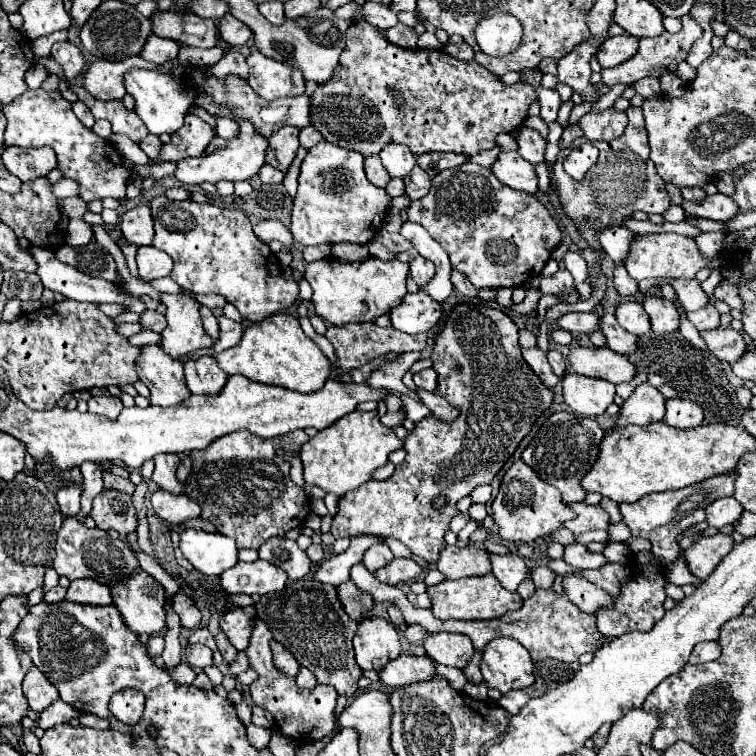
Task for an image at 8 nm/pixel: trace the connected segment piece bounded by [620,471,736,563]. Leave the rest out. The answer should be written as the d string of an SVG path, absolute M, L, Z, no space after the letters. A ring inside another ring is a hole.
M732 471L732 475L716 475L712 479L704 479L704 483L696 483L696 487L684 487L680 491L662 491L662 493L644 495L644 499L636 503L620 505L620 511L624 517L622 521L630 527L634 537L644 537L652 543L652 551L656 557L660 557L664 563L672 563L680 553L680 545L676 543L678 533L682 533L694 523L704 521L706 519L704 511L710 503L734 493L734 481L736 481L736 473Z

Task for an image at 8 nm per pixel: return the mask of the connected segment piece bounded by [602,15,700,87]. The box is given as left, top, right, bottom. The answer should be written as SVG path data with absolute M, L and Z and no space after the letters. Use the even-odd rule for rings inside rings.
M684 15L682 17L682 31L678 33L668 33L664 31L662 35L658 37L650 37L650 39L640 39L640 47L638 47L638 53L628 59L626 63L618 65L618 67L612 67L612 69L602 69L602 83L612 87L616 83L626 83L626 85L632 85L644 77L662 77L664 73L676 73L676 65L680 61L686 59L692 43L700 37L700 23L696 23L690 15Z

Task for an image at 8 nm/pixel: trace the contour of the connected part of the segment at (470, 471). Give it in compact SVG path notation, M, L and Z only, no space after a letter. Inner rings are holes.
M458 305L448 317L442 333L436 337L436 347L432 353L434 371L438 373L438 389L436 393L444 397L452 407L460 409L460 415L446 423L436 415L426 415L422 421L414 423L414 429L404 439L406 459L396 465L396 471L386 481L368 481L364 487L356 491L348 491L348 495L340 497L338 513L334 515L334 523L330 533L340 537L356 537L356 535L376 535L376 537L394 537L402 541L414 555L426 559L428 563L436 563L440 551L444 549L444 533L450 529L450 519L458 515L456 503L462 497L468 497L474 487L490 483L502 465L512 457L520 441L530 433L534 421L550 409L554 401L554 391L540 383L540 377L524 363L518 343L518 327L516 323L502 313L500 309L482 307L482 305ZM436 495L446 495L448 505L442 511L432 509L432 499Z

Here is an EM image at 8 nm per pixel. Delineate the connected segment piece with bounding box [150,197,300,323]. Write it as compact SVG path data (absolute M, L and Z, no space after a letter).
M156 197L150 205L154 217L154 247L160 247L174 259L174 269L170 277L190 293L216 293L222 295L228 303L232 303L240 315L250 321L258 323L274 313L282 313L290 309L298 301L298 283L288 283L284 279L282 265L278 263L276 255L270 251L266 243L262 243L254 231L252 221L236 209L218 207L210 203L194 203L194 201L170 201L168 197Z

